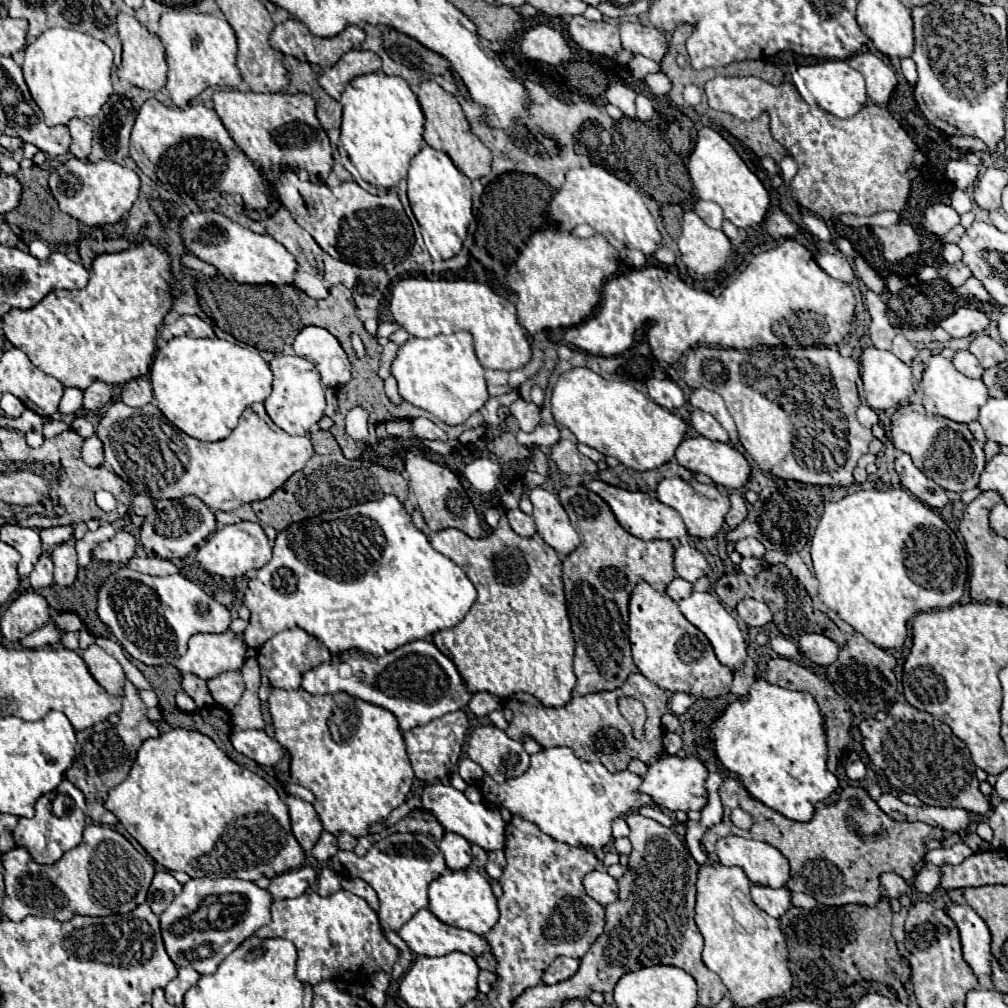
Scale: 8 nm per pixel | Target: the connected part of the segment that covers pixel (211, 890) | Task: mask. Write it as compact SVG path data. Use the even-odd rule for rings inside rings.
M229 877L191 879L161 915L161 933L171 961L179 967L193 967L201 975L217 971L233 949L237 949L259 927L269 923L271 901L271 895L251 881ZM243 907L247 907L247 915L243 915Z

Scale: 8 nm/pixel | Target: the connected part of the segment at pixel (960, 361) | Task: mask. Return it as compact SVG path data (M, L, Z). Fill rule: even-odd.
M957 351L955 357L953 357L953 365L955 365L955 369L959 373L963 373L963 375L967 375L971 379L981 379L981 375L985 371L981 367L981 363L977 361L977 357L973 353L969 353L969 351Z

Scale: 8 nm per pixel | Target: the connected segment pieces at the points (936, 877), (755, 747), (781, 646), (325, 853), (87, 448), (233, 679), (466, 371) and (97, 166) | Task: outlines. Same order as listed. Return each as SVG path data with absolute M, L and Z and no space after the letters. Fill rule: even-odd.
M925 863L921 867L921 871L917 873L913 885L921 893L933 893L939 887L939 881L941 881L941 869L939 869L939 865Z
M757 679L745 697L735 699L713 723L715 757L739 779L745 791L785 815L805 823L813 819L815 805L837 789L837 777L827 769L827 729L813 695L791 691Z
M775 637L769 641L771 643L771 649L779 655L779 657L787 657L787 659L793 659L799 655L799 649L797 645L793 645L791 641L787 641L785 637Z
M323 831L323 833L321 833L321 837L319 837L319 841L317 841L317 845L313 847L313 851L311 851L311 853L313 853L313 857L315 857L315 859L323 861L323 859L333 857L337 851L339 851L339 849L337 849L337 839L335 839L335 835L333 835L333 833Z
M97 435L85 439L83 443L83 451L81 451L81 457L87 465L91 467L99 467L103 463L103 443Z
M233 671L221 673L215 679L209 679L207 685L209 685L209 691L211 691L215 703L227 711L231 711L239 703L241 695L245 691L241 673L233 673Z
M467 331L437 335L431 339L411 337L399 347L391 373L399 383L401 397L407 403L429 411L447 425L461 425L489 399L485 367L481 367L473 351L473 337Z
M71 157L67 163L63 163L51 173L49 187L61 211L69 213L85 225L107 225L117 223L137 201L139 177L131 169L109 159L97 163L83 163Z

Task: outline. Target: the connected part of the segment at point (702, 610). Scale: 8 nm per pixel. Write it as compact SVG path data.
M693 593L687 599L679 601L679 609L681 613L687 617L687 621L691 621L699 631L703 631L707 635L707 639L711 641L717 659L729 667L731 671L739 671L743 669L743 663L747 659L747 645L745 645L745 637L737 625L737 619L733 613L729 613L721 601L717 599L717 595L713 593Z

